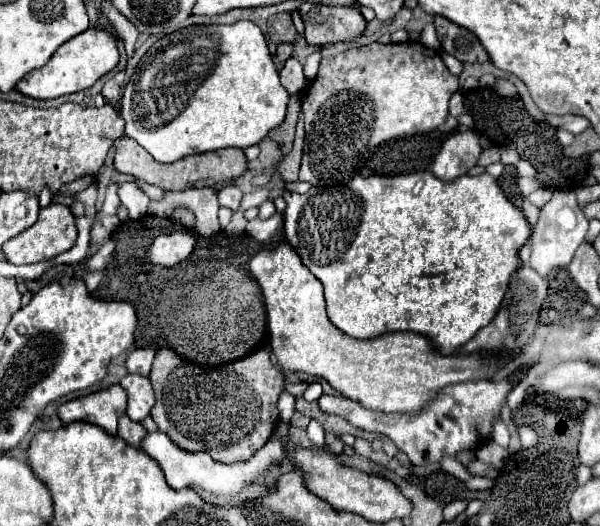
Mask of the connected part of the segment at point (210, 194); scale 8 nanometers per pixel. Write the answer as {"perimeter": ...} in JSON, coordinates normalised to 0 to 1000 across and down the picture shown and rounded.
{"perimeter":[[[313,359],[303,367],[277,367],[267,382],[250,382],[247,405],[260,413],[283,413],[290,397],[317,397],[327,413],[327,439],[333,447],[353,447],[357,439],[367,439],[363,424],[363,375],[360,363],[343,359]]]}

